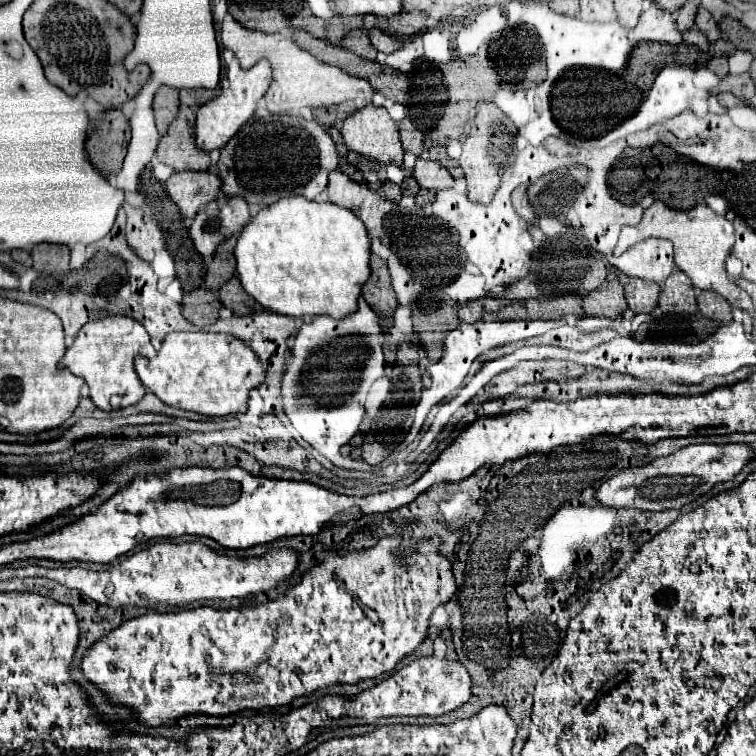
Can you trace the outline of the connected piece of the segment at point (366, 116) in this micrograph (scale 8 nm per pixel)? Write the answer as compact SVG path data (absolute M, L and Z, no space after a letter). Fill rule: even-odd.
M366 104L350 114L342 124L342 138L358 154L372 156L384 164L392 160L396 166L402 166L404 150L398 138L398 124L384 106Z

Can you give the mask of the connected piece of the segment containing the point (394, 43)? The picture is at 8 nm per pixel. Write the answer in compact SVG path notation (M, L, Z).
M372 28L370 30L370 40L372 40L372 44L374 44L376 50L386 52L386 54L388 52L394 52L398 48L398 36L392 36L392 34L382 32L378 28Z

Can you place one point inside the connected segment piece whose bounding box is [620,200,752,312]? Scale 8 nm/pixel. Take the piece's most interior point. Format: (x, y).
(702, 239)

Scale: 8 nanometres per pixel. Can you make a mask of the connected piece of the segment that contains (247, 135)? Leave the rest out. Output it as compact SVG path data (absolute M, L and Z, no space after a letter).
M258 110L220 150L216 166L226 196L242 196L250 204L266 206L286 196L314 200L326 188L328 174L338 168L338 160L332 138L316 120Z

